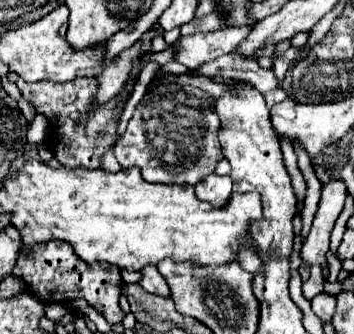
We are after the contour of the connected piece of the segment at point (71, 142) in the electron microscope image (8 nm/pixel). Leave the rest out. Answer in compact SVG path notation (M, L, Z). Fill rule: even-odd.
M80 77L68 83L52 83L52 81L38 81L38 83L26 83L22 79L16 81L18 89L22 91L22 97L42 115L50 121L50 145L54 151L54 157L64 167L88 167L98 169L100 157L116 143L116 123L120 119L120 113L114 111L116 103L114 99L106 105L98 107L94 113L88 113L90 101L96 93L96 79L94 77Z

